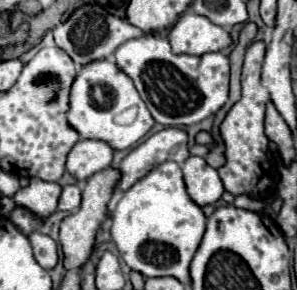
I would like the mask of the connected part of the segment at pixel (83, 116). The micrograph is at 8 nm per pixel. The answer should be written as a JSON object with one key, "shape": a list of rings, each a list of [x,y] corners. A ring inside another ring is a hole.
{"shape":[[[105,59],[97,61],[97,63],[89,63],[81,69],[81,73],[77,75],[77,79],[71,87],[69,105],[71,105],[69,115],[67,115],[69,125],[83,139],[101,139],[101,141],[107,141],[113,149],[127,149],[127,147],[135,145],[155,123],[147,105],[139,97],[133,81],[115,63],[105,61]],[[93,85],[99,85],[99,87],[93,87]],[[131,107],[139,109],[139,117],[135,117],[127,125],[117,123],[117,115],[125,113]]]}

